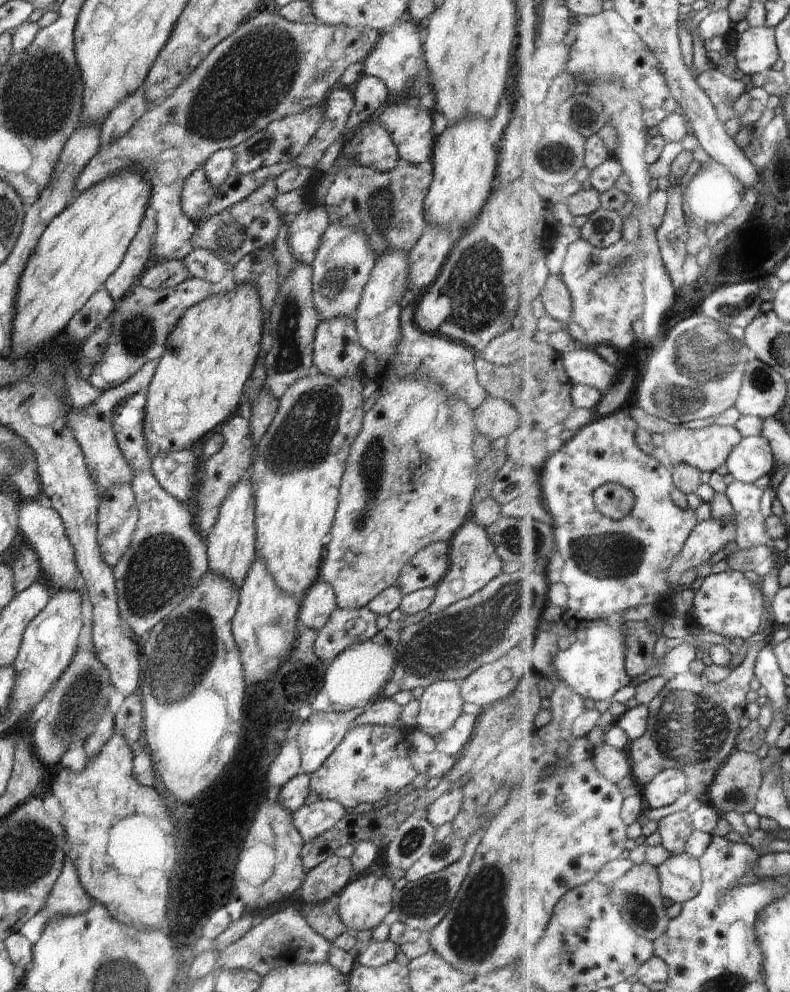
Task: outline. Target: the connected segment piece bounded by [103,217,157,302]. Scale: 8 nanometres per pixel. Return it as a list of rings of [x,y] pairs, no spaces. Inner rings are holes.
[[[144,217],[118,268],[105,280],[103,286],[114,302],[118,302],[128,289],[136,284],[139,276],[150,264],[156,231],[156,221]]]

